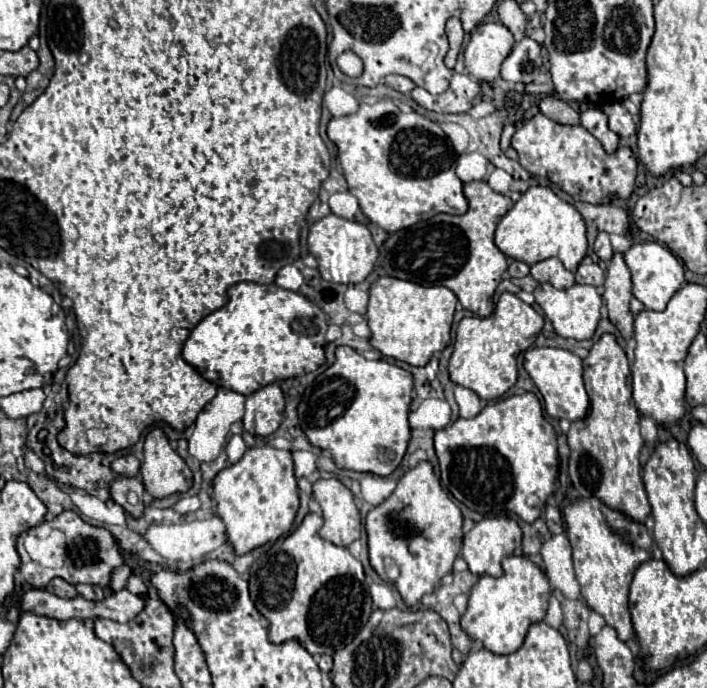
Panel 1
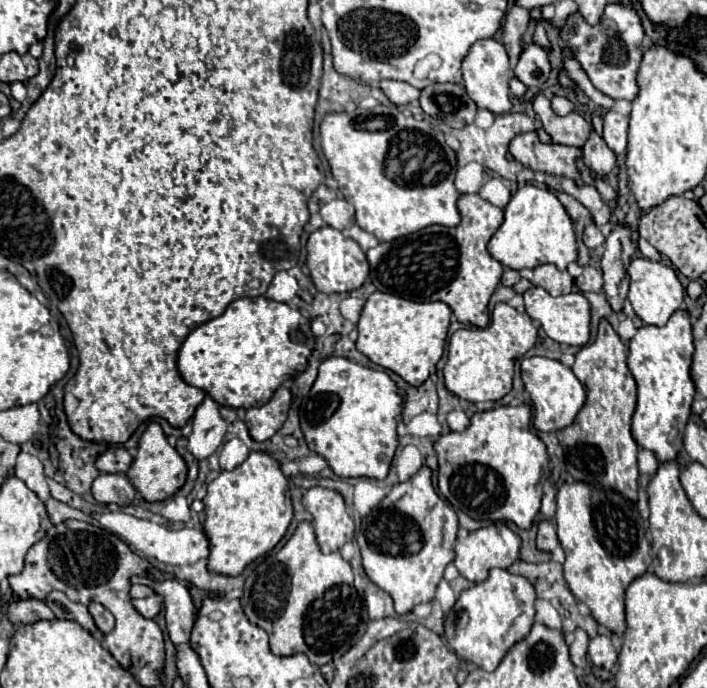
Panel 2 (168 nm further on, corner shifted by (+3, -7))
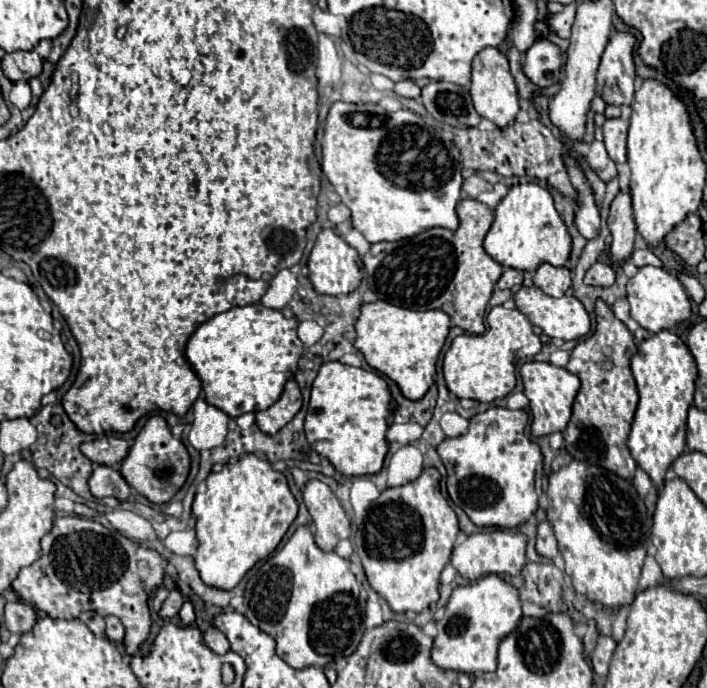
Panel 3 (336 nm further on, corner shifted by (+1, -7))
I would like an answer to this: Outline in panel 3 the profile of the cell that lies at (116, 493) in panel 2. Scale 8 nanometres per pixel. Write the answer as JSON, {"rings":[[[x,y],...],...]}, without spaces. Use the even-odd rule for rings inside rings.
{"rings":[[[95,465],[91,479],[89,479],[89,489],[97,499],[103,497],[117,497],[119,501],[125,501],[131,493],[131,487],[123,479],[123,475],[107,465]]]}

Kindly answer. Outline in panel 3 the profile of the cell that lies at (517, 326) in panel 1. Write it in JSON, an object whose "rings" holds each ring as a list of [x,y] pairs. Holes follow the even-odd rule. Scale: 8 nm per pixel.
{"rings":[[[503,305],[489,311],[487,331],[481,335],[463,333],[453,339],[445,359],[443,375],[451,393],[459,399],[475,399],[481,403],[491,403],[509,395],[515,387],[515,363],[525,357],[533,357],[541,351],[541,339],[533,333],[531,321],[517,309],[505,309]]]}

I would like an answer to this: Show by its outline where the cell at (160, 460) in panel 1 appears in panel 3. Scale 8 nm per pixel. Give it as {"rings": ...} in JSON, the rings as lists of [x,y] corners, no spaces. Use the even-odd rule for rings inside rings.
{"rings":[[[161,415],[149,417],[145,427],[135,437],[133,447],[121,463],[123,479],[151,503],[167,503],[183,487],[189,475],[189,453],[185,445],[171,435],[167,421]]]}

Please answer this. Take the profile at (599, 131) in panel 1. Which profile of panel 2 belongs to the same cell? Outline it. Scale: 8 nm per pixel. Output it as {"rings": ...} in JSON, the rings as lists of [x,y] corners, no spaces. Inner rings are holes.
{"rings":[[[593,131],[591,139],[583,147],[583,161],[593,173],[603,177],[603,175],[609,175],[613,171],[615,153],[603,143],[603,137]]]}

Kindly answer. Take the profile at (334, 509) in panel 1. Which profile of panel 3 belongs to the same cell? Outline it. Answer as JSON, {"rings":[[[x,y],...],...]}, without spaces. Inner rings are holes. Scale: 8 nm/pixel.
{"rings":[[[309,481],[303,489],[303,501],[315,523],[315,543],[323,551],[333,551],[341,539],[349,539],[351,523],[325,483]]]}

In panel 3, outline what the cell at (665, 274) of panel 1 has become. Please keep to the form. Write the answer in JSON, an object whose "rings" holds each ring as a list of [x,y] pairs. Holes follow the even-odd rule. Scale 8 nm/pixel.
{"rings":[[[651,265],[641,267],[637,275],[631,277],[627,283],[627,301],[631,305],[633,319],[651,333],[657,333],[661,329],[671,329],[675,323],[681,323],[691,315],[689,295],[685,293],[681,281],[663,267],[651,267]]]}

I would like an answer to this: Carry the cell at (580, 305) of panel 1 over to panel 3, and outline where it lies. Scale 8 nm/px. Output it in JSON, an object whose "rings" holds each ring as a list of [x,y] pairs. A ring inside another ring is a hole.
{"rings":[[[521,287],[515,295],[513,295],[517,309],[533,323],[539,325],[543,329],[545,335],[549,337],[557,337],[563,341],[571,341],[571,339],[581,339],[589,333],[591,329],[591,319],[583,307],[583,303],[573,297],[573,295],[565,295],[561,299],[553,299],[549,295],[545,295],[539,287]]]}

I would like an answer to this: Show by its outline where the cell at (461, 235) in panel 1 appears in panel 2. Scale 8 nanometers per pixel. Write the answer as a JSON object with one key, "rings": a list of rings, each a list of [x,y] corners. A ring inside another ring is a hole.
{"rings":[[[461,195],[457,207],[461,213],[457,227],[431,225],[369,249],[369,277],[381,293],[395,293],[417,303],[443,301],[451,307],[459,323],[483,329],[489,323],[489,297],[497,289],[503,273],[503,265],[487,251],[489,239],[503,223],[503,209],[487,203],[481,195]]]}

